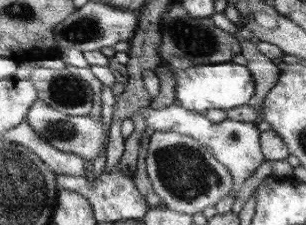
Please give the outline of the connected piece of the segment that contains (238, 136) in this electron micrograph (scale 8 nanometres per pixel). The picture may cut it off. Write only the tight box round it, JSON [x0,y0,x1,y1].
[139,103,264,190]

